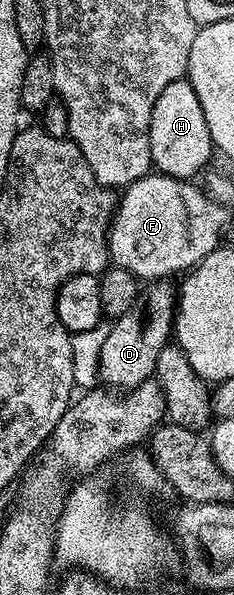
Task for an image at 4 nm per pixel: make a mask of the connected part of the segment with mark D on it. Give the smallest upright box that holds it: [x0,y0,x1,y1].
[98,279,177,391]

